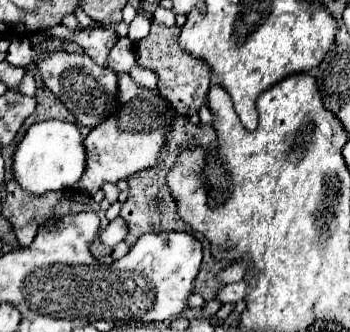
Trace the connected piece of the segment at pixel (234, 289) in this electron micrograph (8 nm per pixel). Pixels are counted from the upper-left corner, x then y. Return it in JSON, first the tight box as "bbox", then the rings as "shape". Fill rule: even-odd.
{"bbox":[217,279,247,303],"shape":[[[245,279],[237,281],[237,283],[231,283],[231,285],[225,285],[219,293],[217,293],[217,299],[221,303],[237,303],[241,299],[245,299],[247,295],[247,283]]]}

